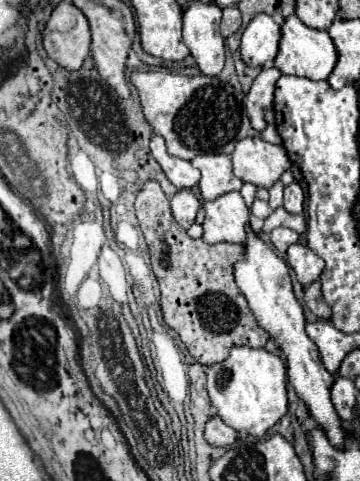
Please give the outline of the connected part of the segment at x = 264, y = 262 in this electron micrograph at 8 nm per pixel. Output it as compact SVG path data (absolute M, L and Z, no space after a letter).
M246 227L246 233L248 233L246 241L242 243L244 259L234 263L236 285L244 293L246 301L256 317L256 323L264 331L270 333L270 337L276 341L276 345L284 353L286 367L288 367L288 381L296 389L298 397L308 405L316 423L324 425L324 429L328 429L328 439L332 441L332 445L340 445L340 441L344 441L344 429L340 429L340 417L332 409L332 401L328 397L328 385L332 385L334 375L324 369L316 345L304 331L306 319L302 313L302 305L294 297L288 265L284 259L274 255L274 251L250 227Z

